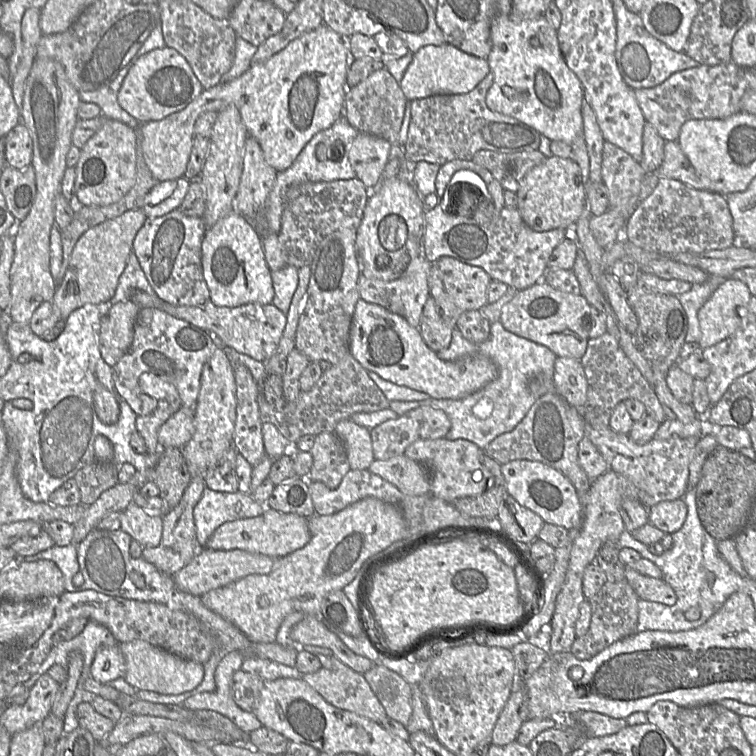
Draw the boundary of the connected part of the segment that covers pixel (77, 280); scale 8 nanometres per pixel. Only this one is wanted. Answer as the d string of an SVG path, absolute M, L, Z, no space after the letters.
M142 209L127 211L87 230L77 241L61 283L57 286L52 303L59 311L60 320L85 304L109 301L115 294L119 278L132 253L133 240L147 220Z

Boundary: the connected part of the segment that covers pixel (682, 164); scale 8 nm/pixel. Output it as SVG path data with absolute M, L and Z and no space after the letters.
M665 141L663 161L653 173L659 179L673 179L694 189L709 191L709 179L700 177L677 141Z

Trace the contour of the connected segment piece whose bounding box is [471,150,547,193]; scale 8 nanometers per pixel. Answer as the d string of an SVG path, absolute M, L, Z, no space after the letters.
M481 150L471 161L488 170L504 190L516 193L527 172L546 158L539 150L514 153Z

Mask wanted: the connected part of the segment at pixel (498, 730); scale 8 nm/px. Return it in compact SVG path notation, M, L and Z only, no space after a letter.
M525 686L512 691L494 726L491 744L504 746L516 740L519 729L528 720L528 705Z

